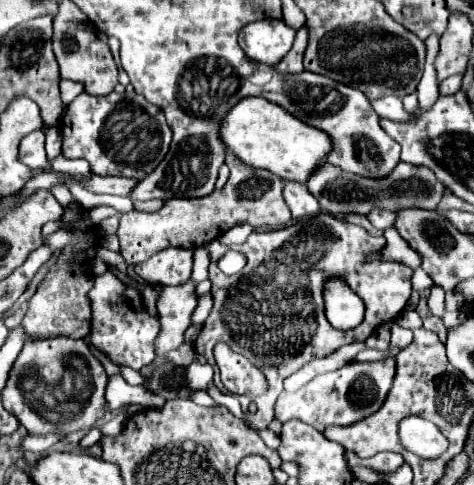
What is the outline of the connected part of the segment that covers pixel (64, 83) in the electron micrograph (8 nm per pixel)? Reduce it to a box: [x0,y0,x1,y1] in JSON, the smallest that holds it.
[59,79,84,106]

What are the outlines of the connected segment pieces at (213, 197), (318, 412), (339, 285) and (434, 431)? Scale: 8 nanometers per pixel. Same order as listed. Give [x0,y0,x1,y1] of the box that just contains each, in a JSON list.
[[118,166,292,266],[274,360,396,432],[324,280,364,330],[398,414,448,460]]

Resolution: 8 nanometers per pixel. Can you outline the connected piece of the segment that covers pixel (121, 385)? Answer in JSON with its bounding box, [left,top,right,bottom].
[106,374,164,410]

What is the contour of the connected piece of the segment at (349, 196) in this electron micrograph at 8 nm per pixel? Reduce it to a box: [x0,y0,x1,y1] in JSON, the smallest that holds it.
[308,162,448,216]

